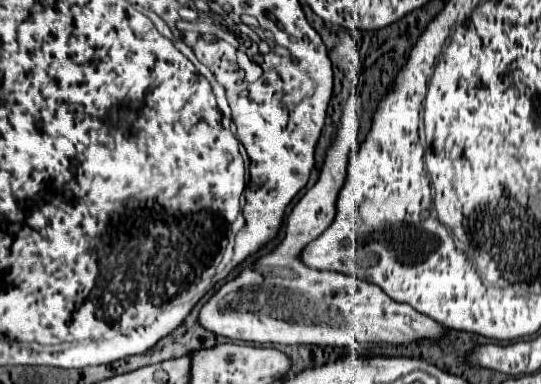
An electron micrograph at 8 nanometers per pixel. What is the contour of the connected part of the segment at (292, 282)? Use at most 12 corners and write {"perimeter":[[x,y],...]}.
{"perimeter":[[356,109],[284,239],[198,323],[234,341],[408,343],[444,327],[378,285],[296,257],[336,213]]}

